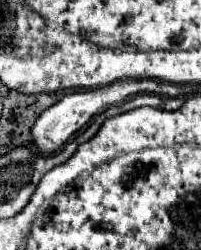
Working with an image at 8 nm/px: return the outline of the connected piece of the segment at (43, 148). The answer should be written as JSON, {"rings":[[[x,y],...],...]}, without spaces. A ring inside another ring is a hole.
{"rings":[[[118,80],[110,86],[104,86],[104,88],[96,88],[96,90],[88,90],[88,92],[80,92],[80,94],[68,94],[64,96],[58,104],[54,104],[52,108],[44,110],[36,124],[32,126],[30,130],[30,136],[32,136],[32,144],[34,148],[38,148],[42,154],[50,156],[54,152],[58,152],[62,148],[62,144],[72,136],[76,134],[78,130],[82,130],[92,116],[96,114],[102,114],[108,106],[116,106],[116,104],[122,104],[124,100],[128,100],[130,96],[136,96],[136,94],[158,94],[158,96],[164,96],[164,98],[174,98],[176,94],[176,86],[174,84],[166,84],[166,82],[158,82],[158,80]]]}

